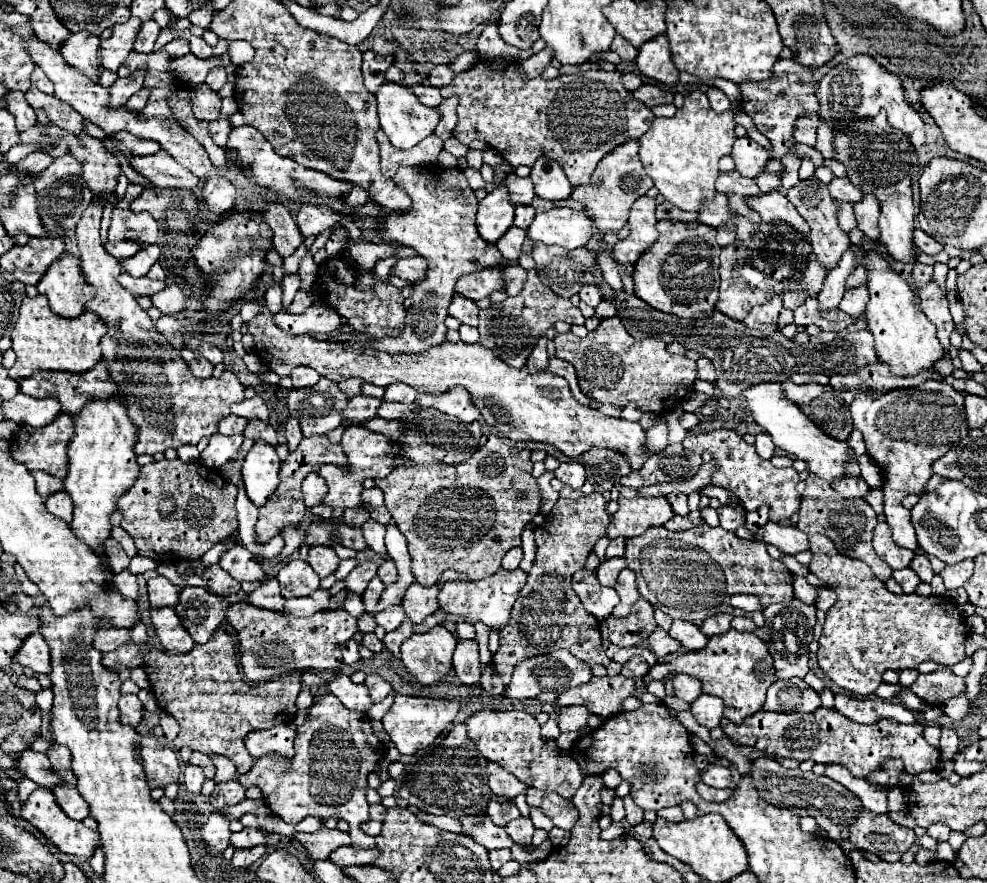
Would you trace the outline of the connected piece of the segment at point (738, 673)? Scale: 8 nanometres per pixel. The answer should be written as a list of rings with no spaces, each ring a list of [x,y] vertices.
[[[728,630],[724,634],[708,638],[708,644],[702,650],[684,652],[670,664],[652,666],[646,680],[642,682],[646,684],[648,680],[664,680],[664,676],[670,674],[672,670],[698,678],[702,682],[704,694],[722,698],[726,706],[724,716],[734,724],[742,724],[746,716],[752,716],[758,710],[762,710],[764,700],[766,700],[766,690],[776,680],[772,656],[766,644],[752,632],[736,632],[736,630]]]

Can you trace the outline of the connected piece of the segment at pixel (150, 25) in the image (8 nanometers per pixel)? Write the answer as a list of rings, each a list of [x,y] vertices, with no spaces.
[[[154,20],[142,22],[142,28],[134,40],[134,52],[150,54],[154,50],[154,42],[156,42],[158,34],[160,34],[160,26]]]

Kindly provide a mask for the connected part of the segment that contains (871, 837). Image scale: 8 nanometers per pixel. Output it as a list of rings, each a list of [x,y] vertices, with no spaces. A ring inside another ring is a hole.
[[[864,810],[850,826],[850,840],[884,862],[898,862],[916,842],[916,834],[910,828],[894,824],[886,814],[874,816],[870,810]]]

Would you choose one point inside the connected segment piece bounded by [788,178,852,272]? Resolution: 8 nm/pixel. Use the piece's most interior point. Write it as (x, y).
(811, 198)

